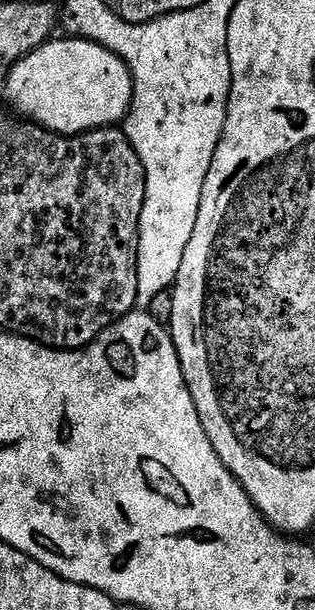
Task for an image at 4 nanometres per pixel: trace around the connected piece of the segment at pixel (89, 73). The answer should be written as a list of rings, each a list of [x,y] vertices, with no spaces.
[[[77,36],[61,37],[33,50],[30,62],[26,62],[26,78],[34,78],[30,82],[34,90],[26,94],[25,117],[52,134],[67,136],[117,127],[134,104],[134,77],[130,75],[130,67],[121,56],[98,42]]]

